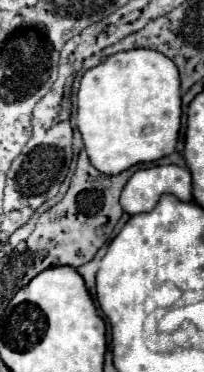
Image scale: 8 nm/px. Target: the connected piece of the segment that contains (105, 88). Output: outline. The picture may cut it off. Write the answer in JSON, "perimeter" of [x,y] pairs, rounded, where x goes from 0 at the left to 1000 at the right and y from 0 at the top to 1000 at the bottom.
{"perimeter":[[[730,129],[544,145],[407,199],[377,263],[377,344],[485,462],[583,468],[858,403],[887,344],[887,220],[858,167],[809,145]]]}

